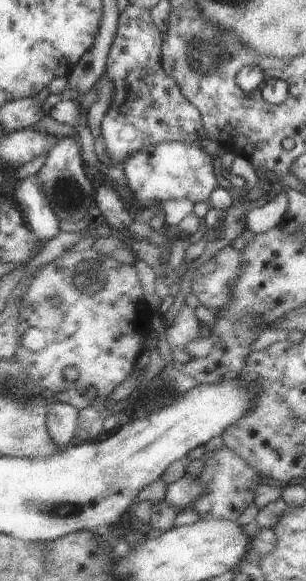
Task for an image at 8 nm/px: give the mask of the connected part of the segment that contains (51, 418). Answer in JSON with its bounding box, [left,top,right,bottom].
[46,401,80,447]

